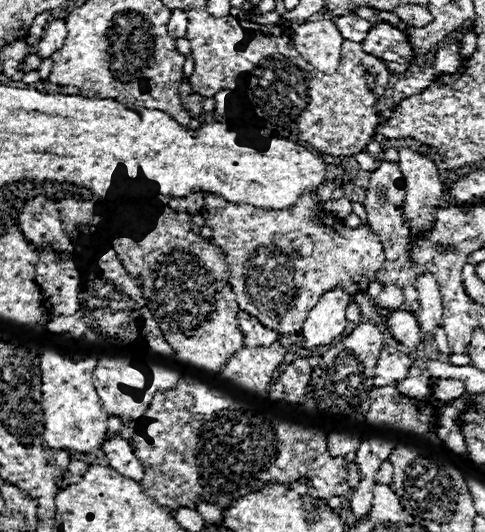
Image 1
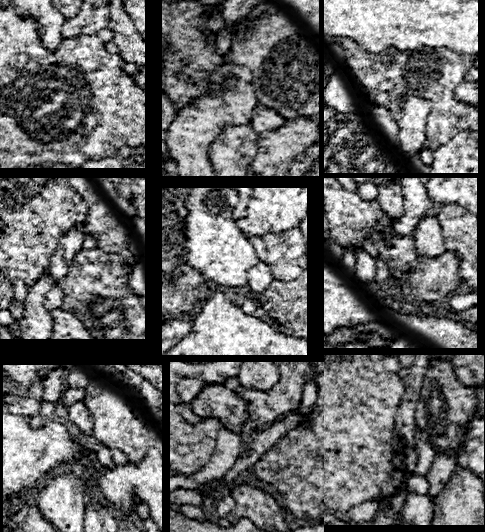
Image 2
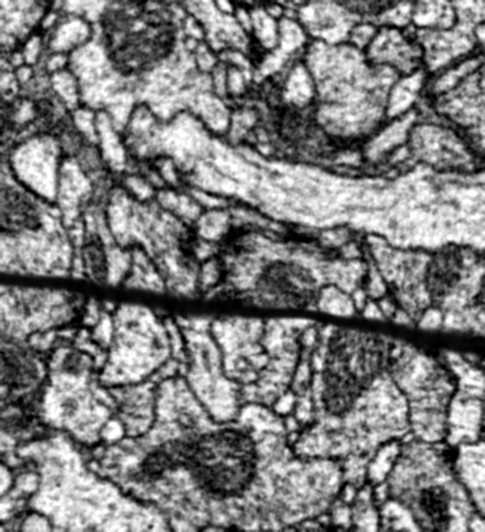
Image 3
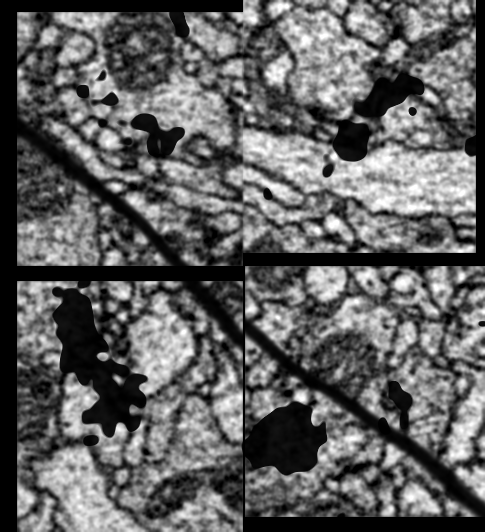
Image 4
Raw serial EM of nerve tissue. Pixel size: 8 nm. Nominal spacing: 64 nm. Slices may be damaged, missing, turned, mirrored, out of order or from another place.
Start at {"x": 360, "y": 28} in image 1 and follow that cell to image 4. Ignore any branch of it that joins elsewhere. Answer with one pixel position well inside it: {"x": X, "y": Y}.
{"x": 339, "y": 4}

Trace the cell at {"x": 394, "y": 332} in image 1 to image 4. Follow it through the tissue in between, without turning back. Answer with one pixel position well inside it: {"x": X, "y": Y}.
{"x": 367, "y": 276}

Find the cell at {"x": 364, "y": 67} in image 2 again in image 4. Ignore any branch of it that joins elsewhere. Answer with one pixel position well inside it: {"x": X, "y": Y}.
{"x": 401, "y": 242}

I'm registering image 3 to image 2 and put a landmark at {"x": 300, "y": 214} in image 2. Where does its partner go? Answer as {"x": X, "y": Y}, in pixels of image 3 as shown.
{"x": 152, "y": 377}

